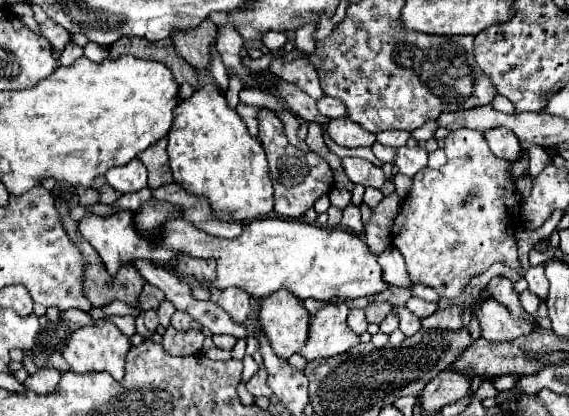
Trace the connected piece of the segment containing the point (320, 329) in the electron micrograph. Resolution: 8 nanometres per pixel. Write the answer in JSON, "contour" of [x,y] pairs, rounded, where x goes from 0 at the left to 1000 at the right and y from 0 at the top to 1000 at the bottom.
{"contour":[[[606,726],[571,731],[550,764],[543,784],[540,827],[525,851],[547,870],[554,861],[582,861],[610,846],[631,827],[631,808],[610,784],[613,740]]]}

